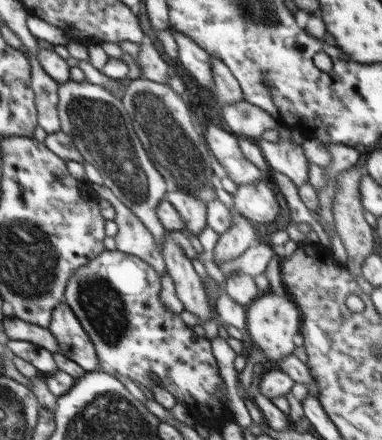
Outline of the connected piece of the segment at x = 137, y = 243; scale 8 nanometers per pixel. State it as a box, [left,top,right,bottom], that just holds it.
[90,185,166,276]

